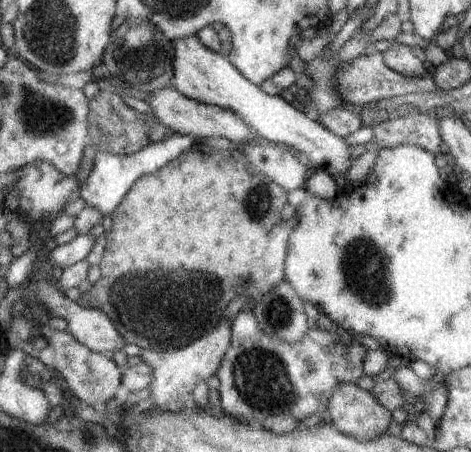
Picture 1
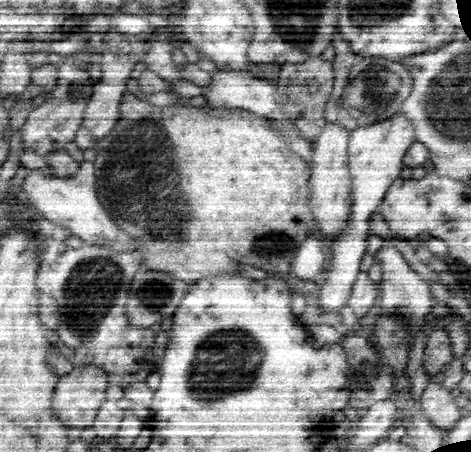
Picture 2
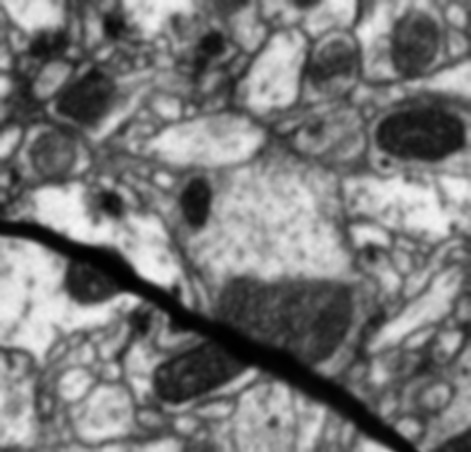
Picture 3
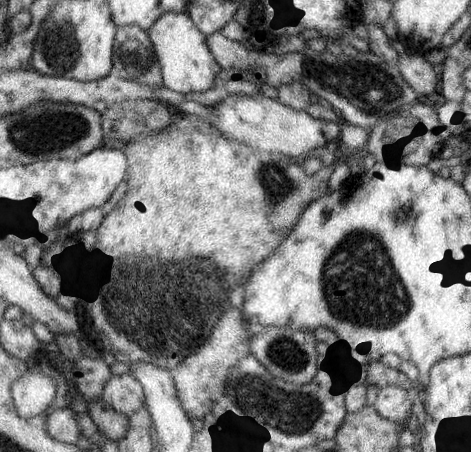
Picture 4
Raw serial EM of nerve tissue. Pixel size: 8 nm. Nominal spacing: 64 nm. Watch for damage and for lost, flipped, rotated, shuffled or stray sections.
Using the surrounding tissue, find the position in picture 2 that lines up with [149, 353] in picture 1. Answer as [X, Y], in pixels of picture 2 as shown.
[91, 173]

